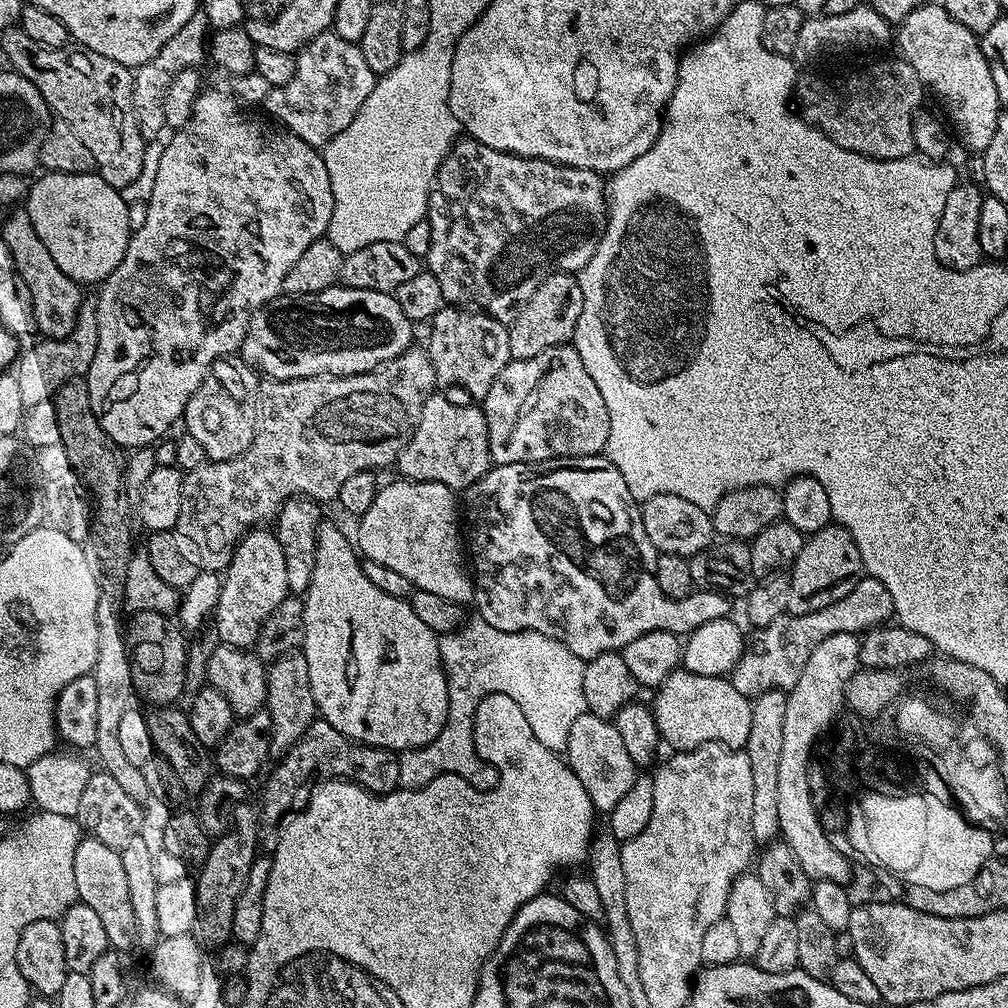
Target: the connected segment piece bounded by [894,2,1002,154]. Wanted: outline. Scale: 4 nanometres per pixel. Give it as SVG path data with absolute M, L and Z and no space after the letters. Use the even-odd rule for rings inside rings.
M925 2L922 6L910 10L910 14L906 14L906 18L899 21L894 40L895 43L900 43L899 55L910 66L914 66L914 74L918 74L921 84L931 95L933 92L944 103L943 115L954 129L955 139L957 136L970 151L982 154L994 139L994 129L998 127L998 118L1002 109L998 102L998 90L994 86L994 74L982 54L977 36L970 30L966 30L962 22L954 22L954 18L946 14L943 3Z

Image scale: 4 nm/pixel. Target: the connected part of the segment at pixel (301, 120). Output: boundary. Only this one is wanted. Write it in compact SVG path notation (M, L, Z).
M331 30L318 34L318 38L314 38L307 46L295 53L295 57L294 78L290 78L290 82L286 82L280 88L270 87L266 78L262 78L254 70L246 76L235 77L231 81L233 84L230 85L230 88L248 106L256 106L252 104L256 104L268 96L269 113L267 112L267 115L269 117L277 116L277 118L272 118L279 121L287 131L302 138L302 142L306 142L311 148L320 150L338 134L342 134L342 130L346 130L346 126L350 126L350 122L354 122L362 102L366 102L366 98L370 98L370 90L374 90L378 73L372 69L370 62L366 62L366 54L362 54L359 44L346 42L346 38L338 38L338 34Z

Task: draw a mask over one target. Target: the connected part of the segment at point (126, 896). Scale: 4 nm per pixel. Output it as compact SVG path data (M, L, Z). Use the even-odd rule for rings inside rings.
M82 838L74 852L74 883L78 886L79 903L90 906L106 930L109 949L125 954L138 944L138 929L134 920L134 906L130 906L130 886L126 883L126 869L117 849L91 838Z

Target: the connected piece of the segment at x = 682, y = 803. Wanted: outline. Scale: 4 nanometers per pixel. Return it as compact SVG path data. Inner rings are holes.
M703 744L697 748L690 749L689 752L677 751L675 754L672 754L672 757L670 757L660 769L655 770L653 782L654 802L647 809L648 821L645 822L644 829L642 829L637 836L630 837L628 841L625 839L620 846L620 853L622 854L622 874L626 874L626 910L630 910L630 927L634 930L634 942L638 944L638 954L642 958L648 958L648 956L693 956L693 958L699 958L702 954L702 938L705 936L706 930L710 930L710 926L714 926L714 922L725 919L728 910L728 895L732 889L732 883L735 882L739 876L745 875L745 873L749 871L748 863L751 865L754 860L754 852L752 856L754 841L752 839L752 831L750 830L750 809L752 803L754 803L754 777L750 775L750 758L746 758L743 750L733 750L725 744Z

